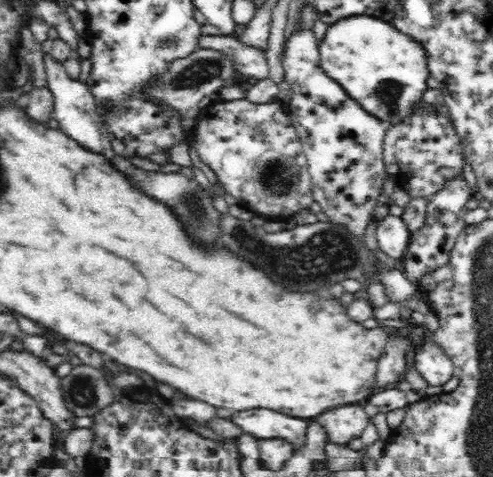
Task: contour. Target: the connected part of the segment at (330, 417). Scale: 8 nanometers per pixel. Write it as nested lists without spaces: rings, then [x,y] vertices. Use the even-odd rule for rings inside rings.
[[[358,403],[328,408],[320,412],[316,419],[327,430],[329,442],[338,445],[347,445],[349,441],[359,437],[369,423],[364,407]]]

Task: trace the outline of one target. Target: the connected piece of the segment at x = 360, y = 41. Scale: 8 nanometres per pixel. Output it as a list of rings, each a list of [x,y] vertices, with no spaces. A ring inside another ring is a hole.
[[[362,14],[344,16],[328,26],[324,39],[318,43],[318,50],[319,61],[326,74],[338,81],[366,112],[373,113],[388,126],[394,125],[400,117],[410,112],[415,101],[423,100],[423,94],[427,90],[426,81],[430,76],[426,51],[418,41],[400,32],[393,23]]]

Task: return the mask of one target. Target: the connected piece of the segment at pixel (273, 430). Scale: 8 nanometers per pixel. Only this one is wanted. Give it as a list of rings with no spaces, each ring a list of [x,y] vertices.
[[[250,408],[235,412],[231,419],[256,439],[282,437],[293,444],[295,450],[302,448],[306,440],[307,419],[288,416],[268,408]]]

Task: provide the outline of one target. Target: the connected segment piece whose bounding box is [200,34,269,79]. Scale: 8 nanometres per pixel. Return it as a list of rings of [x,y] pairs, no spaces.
[[[202,35],[200,48],[229,52],[237,64],[237,72],[240,75],[258,79],[269,74],[266,50],[246,46],[240,39],[235,39],[231,35]]]

